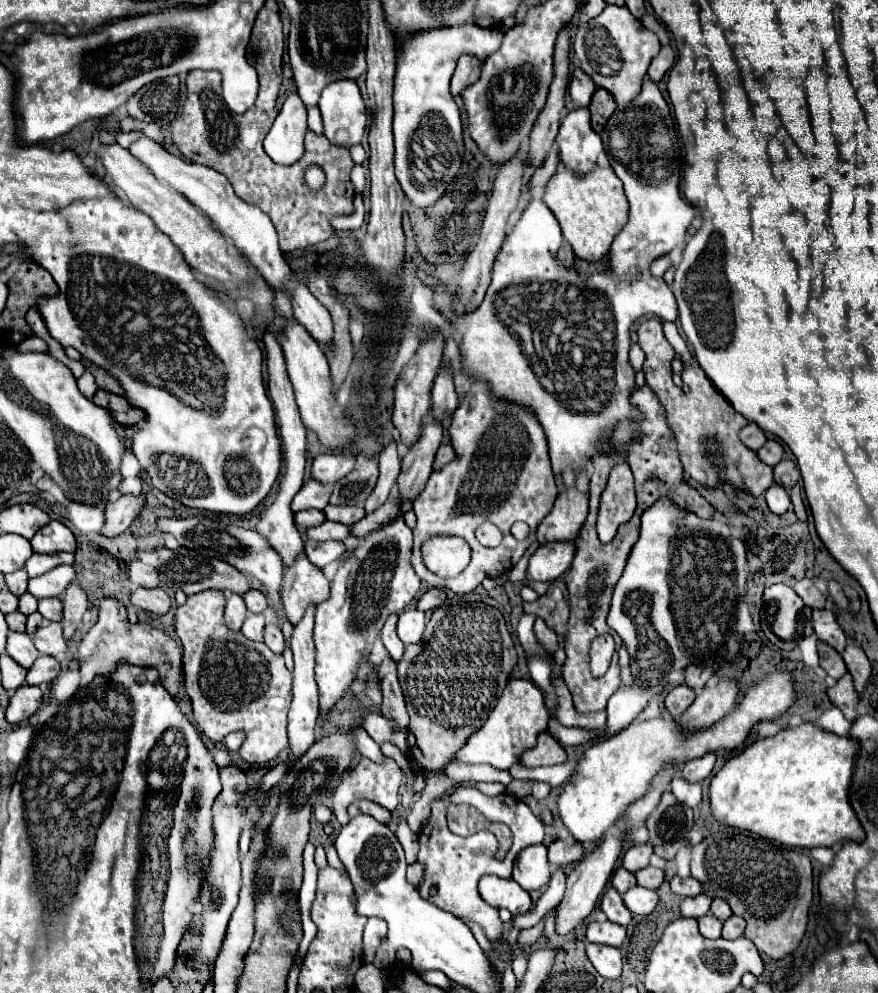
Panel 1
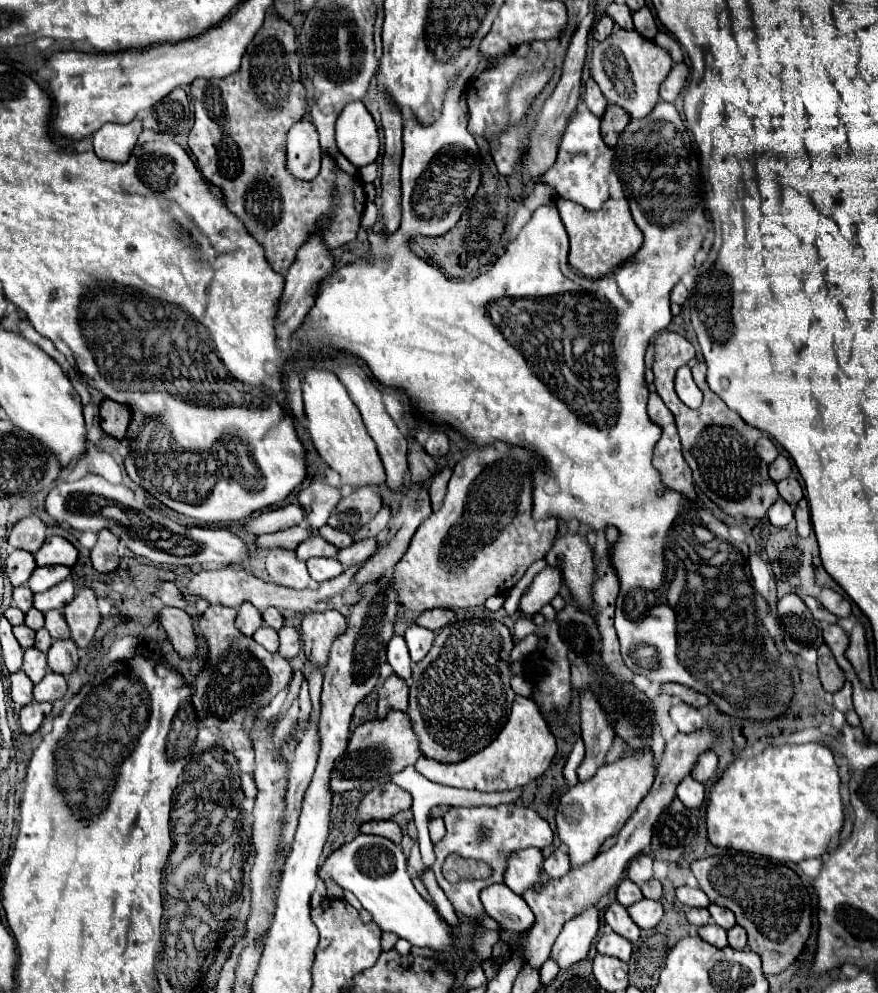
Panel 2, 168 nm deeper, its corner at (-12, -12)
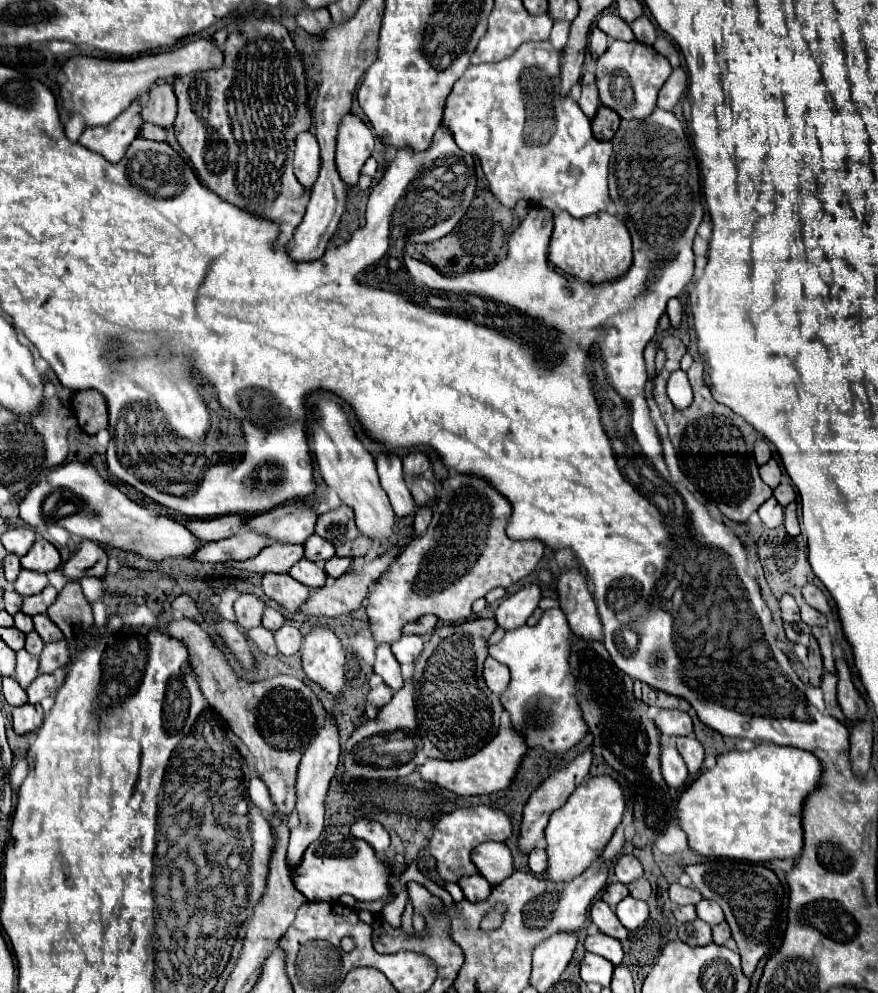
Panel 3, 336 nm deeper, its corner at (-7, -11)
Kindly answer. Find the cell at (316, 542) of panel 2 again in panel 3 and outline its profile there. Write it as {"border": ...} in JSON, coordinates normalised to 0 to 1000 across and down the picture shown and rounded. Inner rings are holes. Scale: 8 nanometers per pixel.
{"border":[[[312,546],[312,548],[303,550],[292,562],[285,562],[280,566],[260,566],[260,570],[269,572],[271,576],[287,576],[287,578],[328,576],[344,562],[346,562],[346,550],[344,548]]]}

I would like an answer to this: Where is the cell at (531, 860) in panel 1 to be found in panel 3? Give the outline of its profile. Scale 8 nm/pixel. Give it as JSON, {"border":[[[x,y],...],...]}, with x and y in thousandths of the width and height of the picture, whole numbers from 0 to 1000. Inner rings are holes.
{"border":[[[551,848],[542,852],[538,866],[560,892],[567,892],[585,878],[585,862],[574,848]]]}

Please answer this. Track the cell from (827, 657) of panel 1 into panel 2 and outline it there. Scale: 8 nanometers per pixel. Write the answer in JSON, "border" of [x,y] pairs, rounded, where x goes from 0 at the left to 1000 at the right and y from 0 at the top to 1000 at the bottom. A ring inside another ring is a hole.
{"border":[[[935,650],[931,654],[931,658],[933,658],[933,666],[931,666],[933,668],[933,684],[937,688],[937,694],[944,698],[956,696],[958,690],[962,688],[962,680],[956,674],[953,666],[949,664],[949,658],[944,656],[942,650]]]}

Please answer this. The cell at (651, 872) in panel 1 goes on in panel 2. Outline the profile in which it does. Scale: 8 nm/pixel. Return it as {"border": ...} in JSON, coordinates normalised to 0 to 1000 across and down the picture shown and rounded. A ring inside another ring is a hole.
{"border":[[[739,885],[737,889],[730,891],[730,897],[732,897],[732,903],[737,903],[737,905],[753,905],[755,893],[748,885]]]}

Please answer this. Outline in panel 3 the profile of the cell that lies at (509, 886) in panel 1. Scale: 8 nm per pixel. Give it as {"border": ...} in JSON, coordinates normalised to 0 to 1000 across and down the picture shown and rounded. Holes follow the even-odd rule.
{"border":[[[551,882],[526,884],[522,890],[524,890],[524,894],[526,894],[526,898],[528,898],[531,906],[533,906],[533,908],[538,908],[538,910],[554,906],[554,904],[558,902],[558,898],[560,898],[560,890],[556,890]]]}

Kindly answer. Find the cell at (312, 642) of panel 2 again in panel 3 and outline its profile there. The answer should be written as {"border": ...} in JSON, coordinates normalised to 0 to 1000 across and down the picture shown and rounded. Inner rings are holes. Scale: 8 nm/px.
{"border":[[[360,630],[344,647],[344,673],[378,701],[390,701],[394,657],[376,630]]]}

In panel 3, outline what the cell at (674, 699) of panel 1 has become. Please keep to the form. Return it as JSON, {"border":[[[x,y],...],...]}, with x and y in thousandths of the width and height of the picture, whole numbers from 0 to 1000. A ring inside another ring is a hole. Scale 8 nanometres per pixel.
{"border":[[[752,715],[745,727],[754,739],[763,739],[763,741],[788,739],[788,723],[784,717],[777,717],[777,715]]]}

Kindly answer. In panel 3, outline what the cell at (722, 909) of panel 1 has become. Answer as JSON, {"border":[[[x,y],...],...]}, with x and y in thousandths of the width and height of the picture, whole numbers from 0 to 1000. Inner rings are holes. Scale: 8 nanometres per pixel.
{"border":[[[800,906],[800,908],[795,908],[795,910],[793,910],[793,918],[795,918],[795,924],[802,926],[804,931],[809,931],[809,933],[825,928],[825,918],[822,918],[822,914],[820,914],[815,908],[811,908],[811,906]]]}

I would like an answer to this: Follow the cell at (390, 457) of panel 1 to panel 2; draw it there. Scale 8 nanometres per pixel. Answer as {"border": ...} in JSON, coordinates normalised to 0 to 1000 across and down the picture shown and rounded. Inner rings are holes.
{"border":[[[434,513],[427,523],[423,523],[416,531],[411,531],[404,539],[402,539],[402,545],[413,545],[413,543],[420,543],[420,541],[429,541],[443,527],[445,523],[445,515],[443,513]]]}

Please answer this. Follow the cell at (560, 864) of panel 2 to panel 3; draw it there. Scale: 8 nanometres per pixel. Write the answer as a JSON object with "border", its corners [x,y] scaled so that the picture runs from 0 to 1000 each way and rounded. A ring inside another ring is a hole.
{"border":[[[608,854],[608,856],[604,858],[601,872],[604,872],[604,876],[606,876],[608,880],[615,880],[615,882],[622,880],[622,876],[624,876],[624,860],[622,860],[622,856]]]}

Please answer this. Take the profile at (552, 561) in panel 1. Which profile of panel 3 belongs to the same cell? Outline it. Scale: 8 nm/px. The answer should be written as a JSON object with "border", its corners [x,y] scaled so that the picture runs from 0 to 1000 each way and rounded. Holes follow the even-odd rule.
{"border":[[[599,588],[588,598],[579,600],[565,614],[565,626],[574,634],[585,634],[606,620],[617,604],[617,594],[613,588]]]}

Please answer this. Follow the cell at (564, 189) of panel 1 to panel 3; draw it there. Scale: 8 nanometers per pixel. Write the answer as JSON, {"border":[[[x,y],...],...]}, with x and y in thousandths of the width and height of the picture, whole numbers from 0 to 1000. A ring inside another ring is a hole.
{"border":[[[638,213],[631,220],[626,264],[640,274],[674,286],[708,278],[720,266],[720,242],[715,230],[704,218],[692,213],[681,213],[667,220],[654,220],[647,213]]]}

